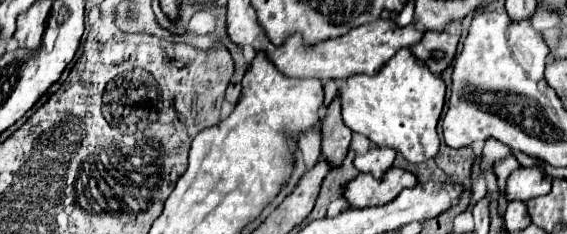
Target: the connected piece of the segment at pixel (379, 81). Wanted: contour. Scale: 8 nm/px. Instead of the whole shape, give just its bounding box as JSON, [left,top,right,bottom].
[338,49,446,163]

